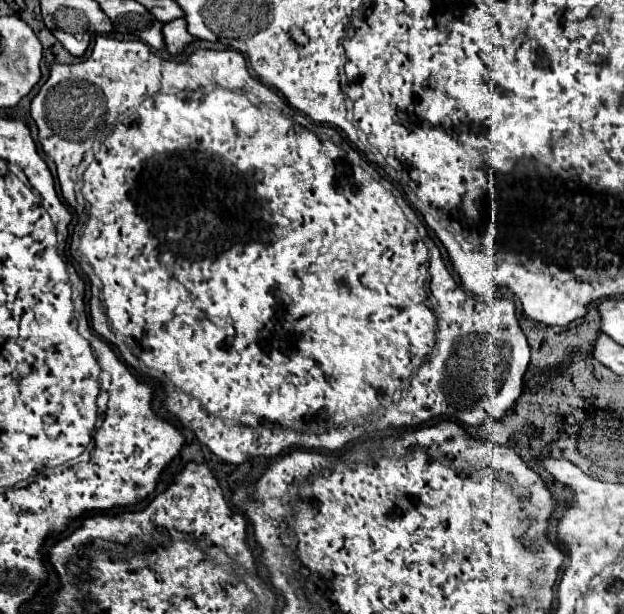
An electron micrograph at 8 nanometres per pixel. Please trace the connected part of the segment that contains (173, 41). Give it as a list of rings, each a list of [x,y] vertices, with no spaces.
[[[172,19],[172,21],[164,23],[162,25],[162,35],[164,35],[166,49],[172,55],[182,53],[184,45],[188,45],[190,41],[194,41],[194,37],[190,37],[190,33],[186,31],[186,21],[184,19]]]

